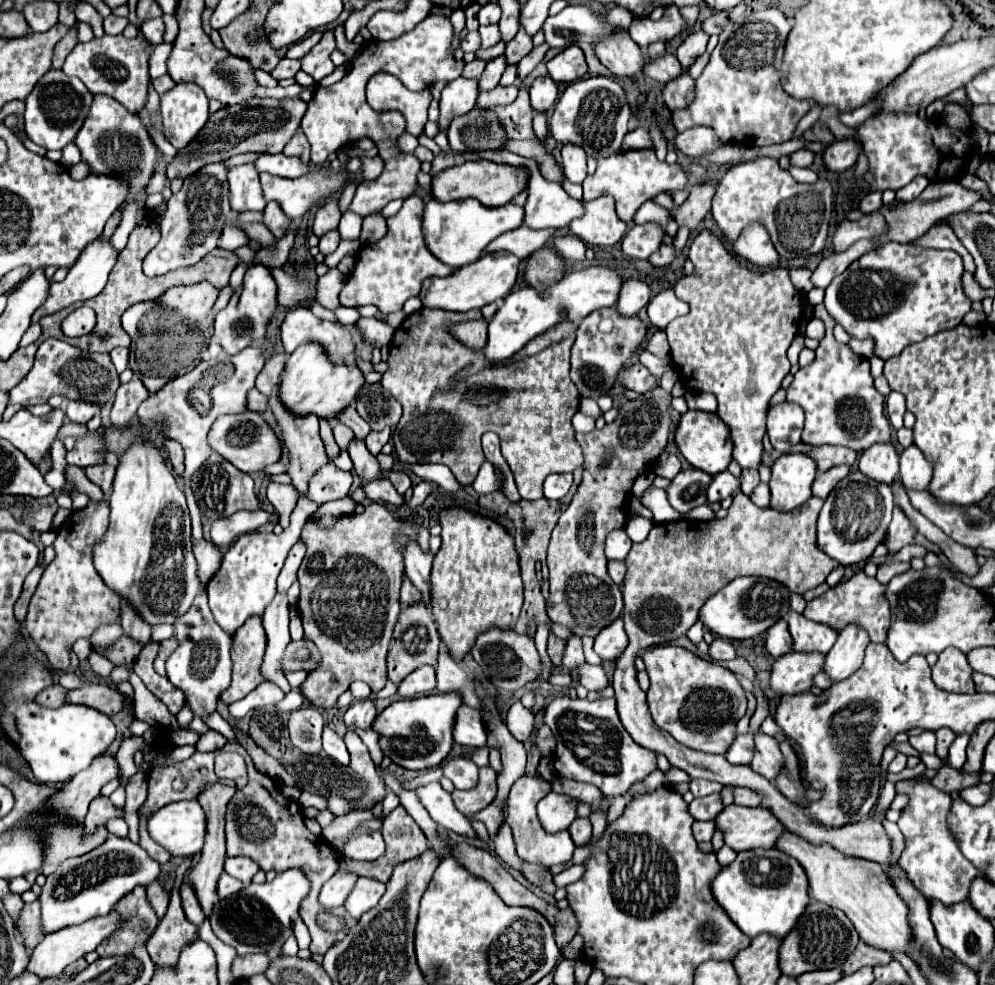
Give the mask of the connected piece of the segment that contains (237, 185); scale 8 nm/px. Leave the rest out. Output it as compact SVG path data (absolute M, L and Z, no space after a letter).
M241 164L229 170L229 190L231 190L231 208L235 212L243 210L263 210L263 190L259 184L259 172L255 164Z

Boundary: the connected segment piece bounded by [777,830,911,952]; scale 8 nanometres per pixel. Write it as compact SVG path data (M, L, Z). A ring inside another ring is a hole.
M785 832L777 848L785 854L791 854L805 868L809 878L809 894L811 898L829 904L831 908L839 908L853 922L861 940L869 946L887 950L887 952L907 952L911 946L911 926L907 920L907 904L897 896L891 880L885 876L881 864L851 858L829 844L815 846L793 832Z

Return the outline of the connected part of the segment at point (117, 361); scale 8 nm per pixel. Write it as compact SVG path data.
M115 348L111 352L111 360L115 364L115 370L121 374L127 368L127 362L129 362L129 348Z

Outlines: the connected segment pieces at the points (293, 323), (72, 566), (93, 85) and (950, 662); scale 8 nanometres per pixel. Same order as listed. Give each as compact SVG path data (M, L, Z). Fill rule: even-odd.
M299 306L299 308L287 312L287 316L281 324L281 342L283 342L283 348L287 354L291 354L303 342L319 342L321 346L325 346L325 350L333 362L355 364L357 356L361 356L363 360L371 360L371 348L363 344L363 338L357 328L343 328L339 324L321 320L315 314L311 314L305 306Z
M89 504L87 508L73 512L55 540L55 560L45 568L35 596L29 604L25 620L25 634L47 654L49 662L57 670L67 670L71 664L71 650L75 640L89 638L99 626L119 622L121 598L105 586L99 572L93 566L93 546L103 538L109 526L109 504Z
M101 36L93 38L85 44L77 44L71 54L65 58L63 72L67 76L79 78L89 92L103 92L107 96L113 96L117 102L121 102L129 112L139 114L147 104L147 88L149 88L149 56L151 56L151 42L147 38L125 38L119 36Z
M947 648L939 654L937 664L933 666L933 682L937 688L945 692L957 694L973 694L975 684L971 680L971 666L961 650Z

